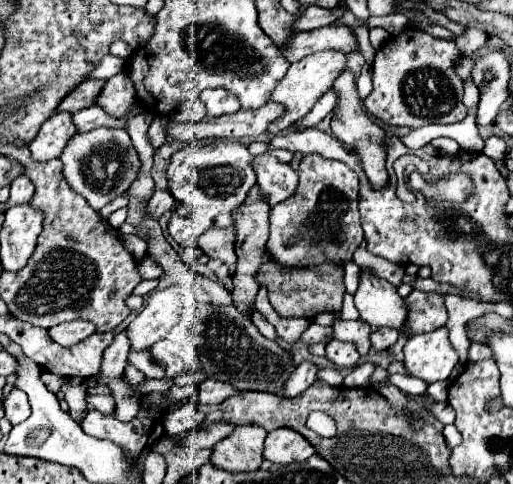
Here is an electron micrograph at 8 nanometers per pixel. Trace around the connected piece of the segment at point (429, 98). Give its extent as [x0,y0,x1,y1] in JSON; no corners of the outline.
[363,29,467,127]

